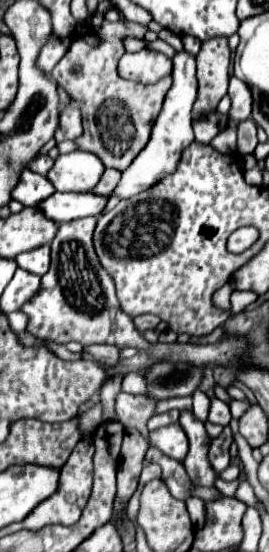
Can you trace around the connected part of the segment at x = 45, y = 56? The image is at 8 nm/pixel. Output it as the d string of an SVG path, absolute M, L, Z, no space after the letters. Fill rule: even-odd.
M55 41L55 43L47 43L41 51L39 51L39 57L37 57L37 67L49 75L53 71L53 67L57 65L57 61L65 55L67 47L61 43L61 41Z

